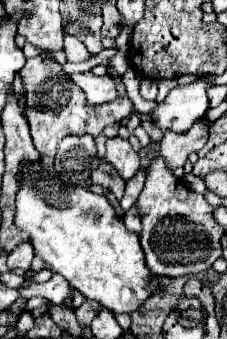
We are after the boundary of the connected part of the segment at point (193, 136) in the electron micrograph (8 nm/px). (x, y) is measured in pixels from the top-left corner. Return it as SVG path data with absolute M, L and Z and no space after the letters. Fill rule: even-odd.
M198 120L186 134L164 132L164 138L158 146L158 152L166 158L170 168L184 166L192 152L198 152L208 142L208 126L206 120Z

